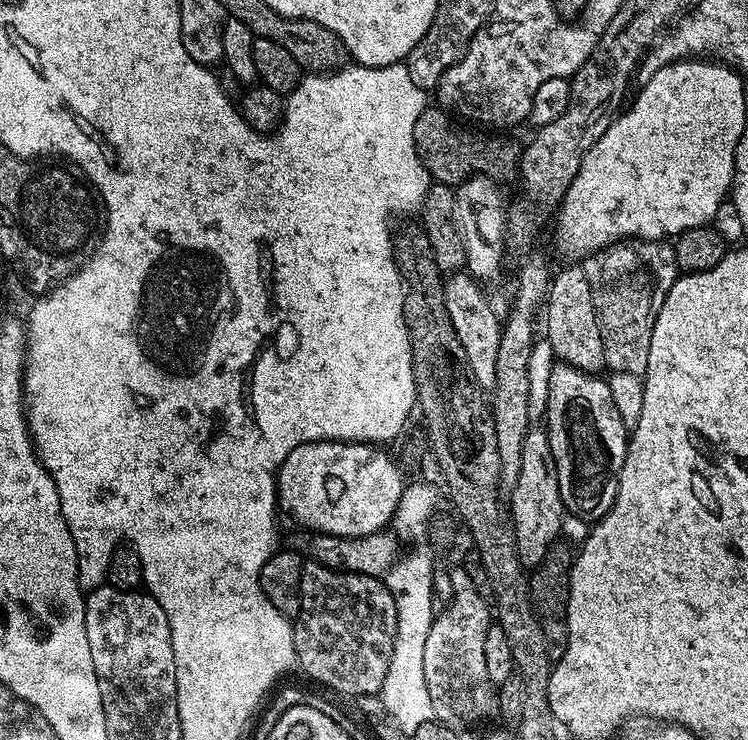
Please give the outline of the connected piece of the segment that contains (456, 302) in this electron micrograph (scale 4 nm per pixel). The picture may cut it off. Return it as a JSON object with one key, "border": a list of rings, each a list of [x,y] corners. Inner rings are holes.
{"border":[[[464,270],[449,275],[444,281],[446,310],[450,314],[450,322],[454,322],[454,334],[458,334],[462,350],[466,350],[466,362],[480,387],[491,390],[496,385],[498,374],[498,338],[502,320],[499,315],[496,317],[495,310],[488,305],[483,291],[485,292],[485,289]]]}

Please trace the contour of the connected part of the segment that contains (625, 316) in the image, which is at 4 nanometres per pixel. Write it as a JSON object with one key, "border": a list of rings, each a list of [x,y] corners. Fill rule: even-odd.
{"border":[[[629,238],[618,240],[615,244],[608,244],[596,252],[587,253],[583,260],[582,267],[586,274],[586,282],[590,282],[596,320],[600,323],[605,365],[613,372],[629,372],[643,377],[646,358],[650,354],[650,334],[654,330],[658,310],[662,310],[662,302],[678,275],[675,247],[664,240]]]}

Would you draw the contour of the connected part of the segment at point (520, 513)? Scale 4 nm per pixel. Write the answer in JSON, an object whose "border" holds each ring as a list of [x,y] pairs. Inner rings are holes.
{"border":[[[543,427],[529,428],[526,440],[522,442],[522,464],[518,470],[518,482],[510,485],[510,492],[510,515],[512,525],[516,528],[518,558],[525,569],[531,570],[542,562],[542,558],[546,558],[550,546],[557,543],[566,513],[564,503],[560,500],[558,470],[554,454],[550,450],[550,438]]]}

